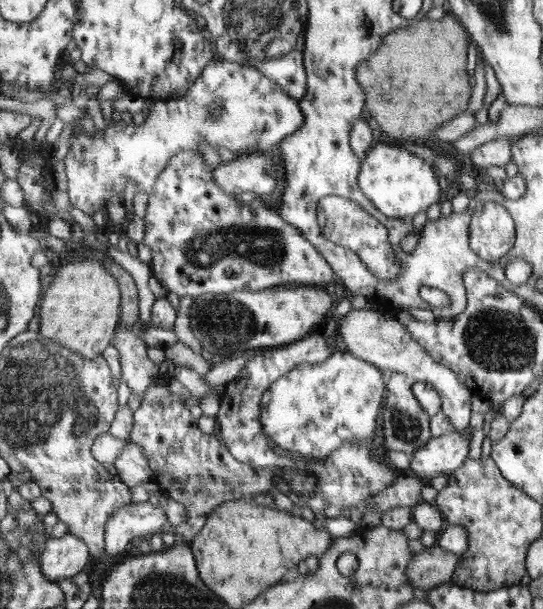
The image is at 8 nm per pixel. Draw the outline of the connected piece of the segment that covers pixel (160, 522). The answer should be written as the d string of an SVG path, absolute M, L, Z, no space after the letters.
M150 502L121 506L107 524L105 532L105 550L109 556L116 556L125 551L127 543L145 535L167 532L170 524L163 505L155 508Z

